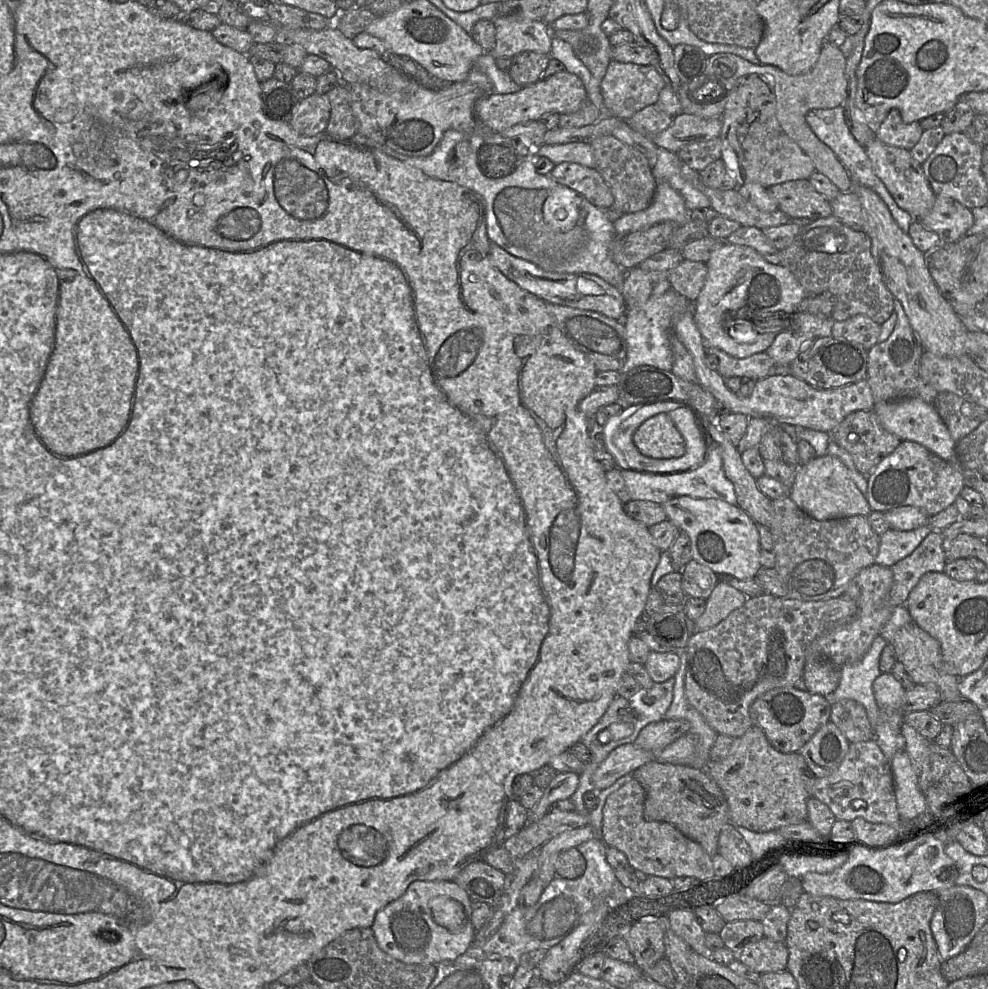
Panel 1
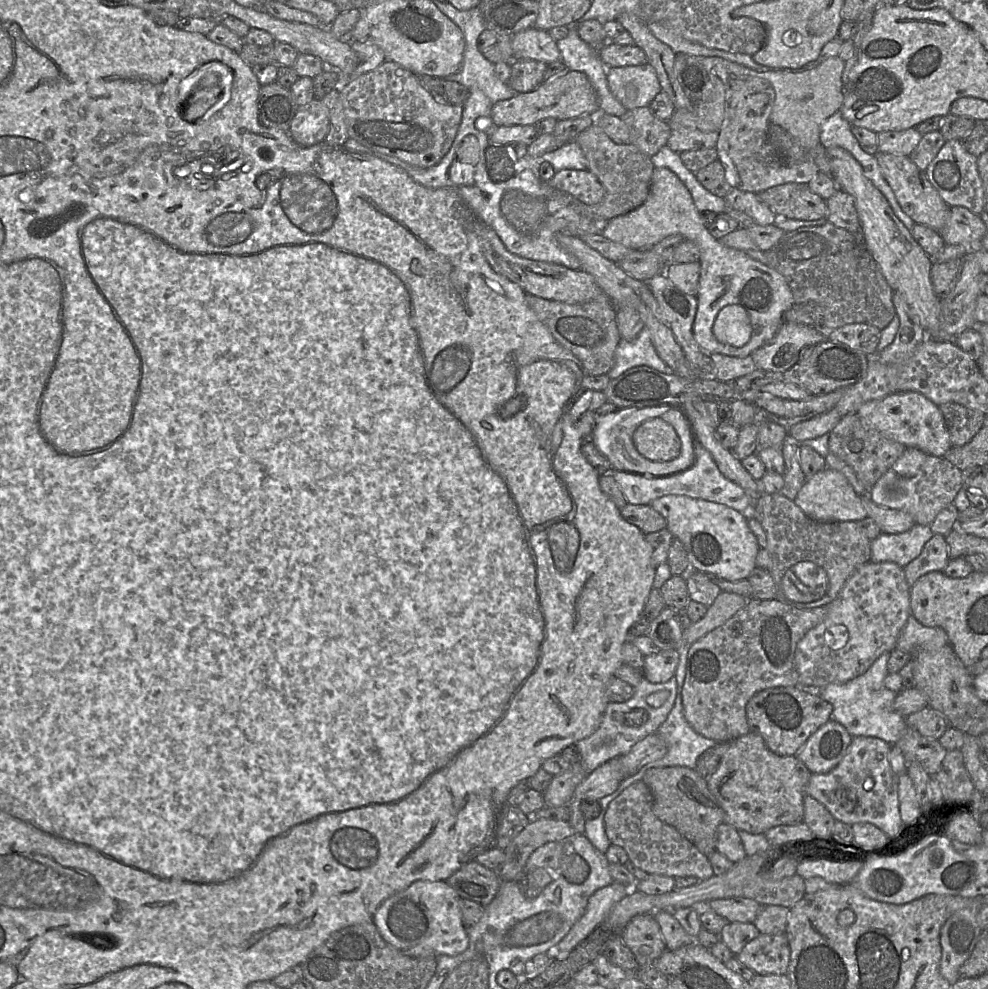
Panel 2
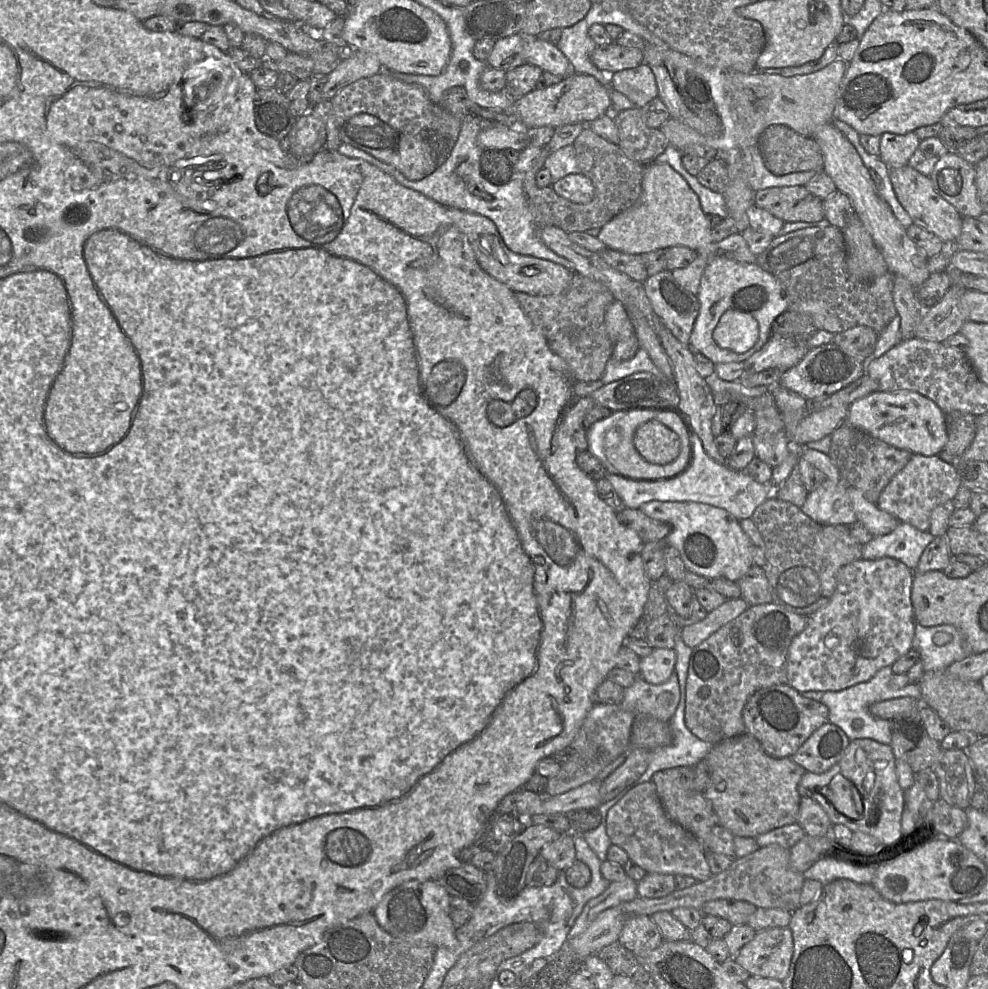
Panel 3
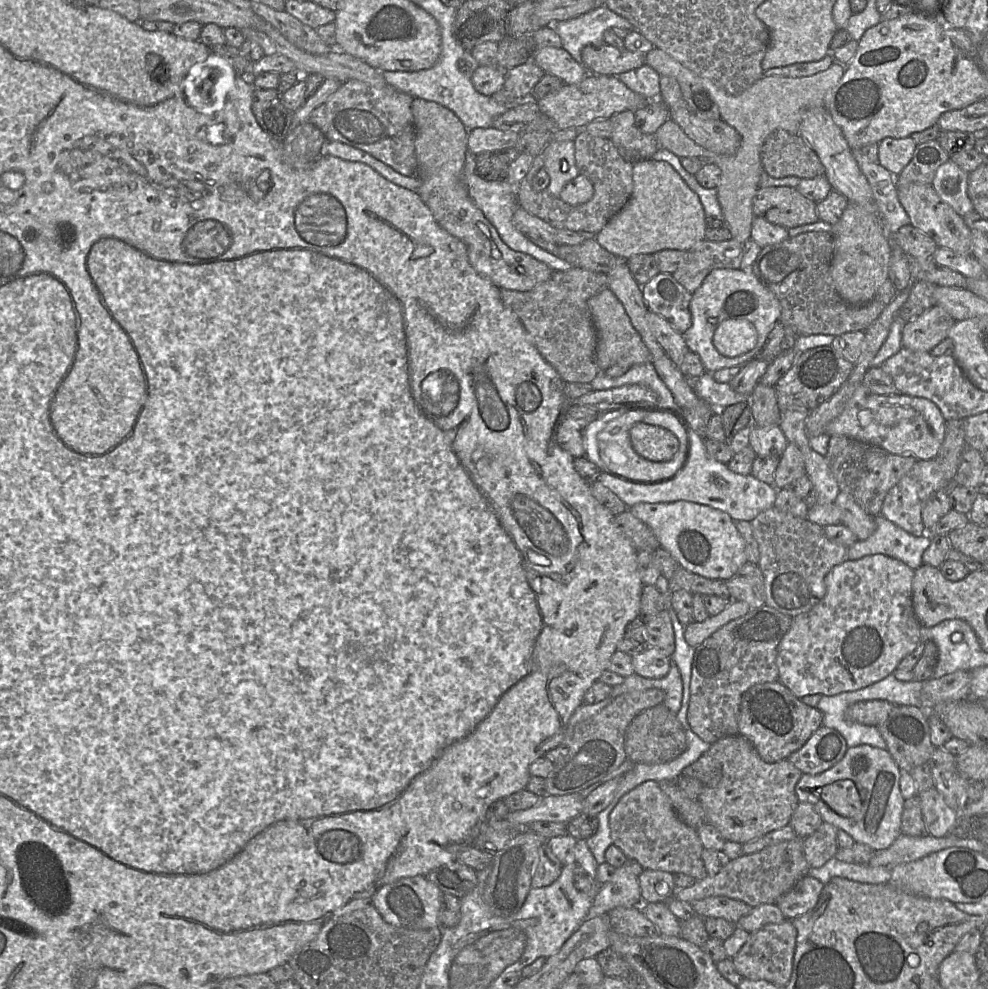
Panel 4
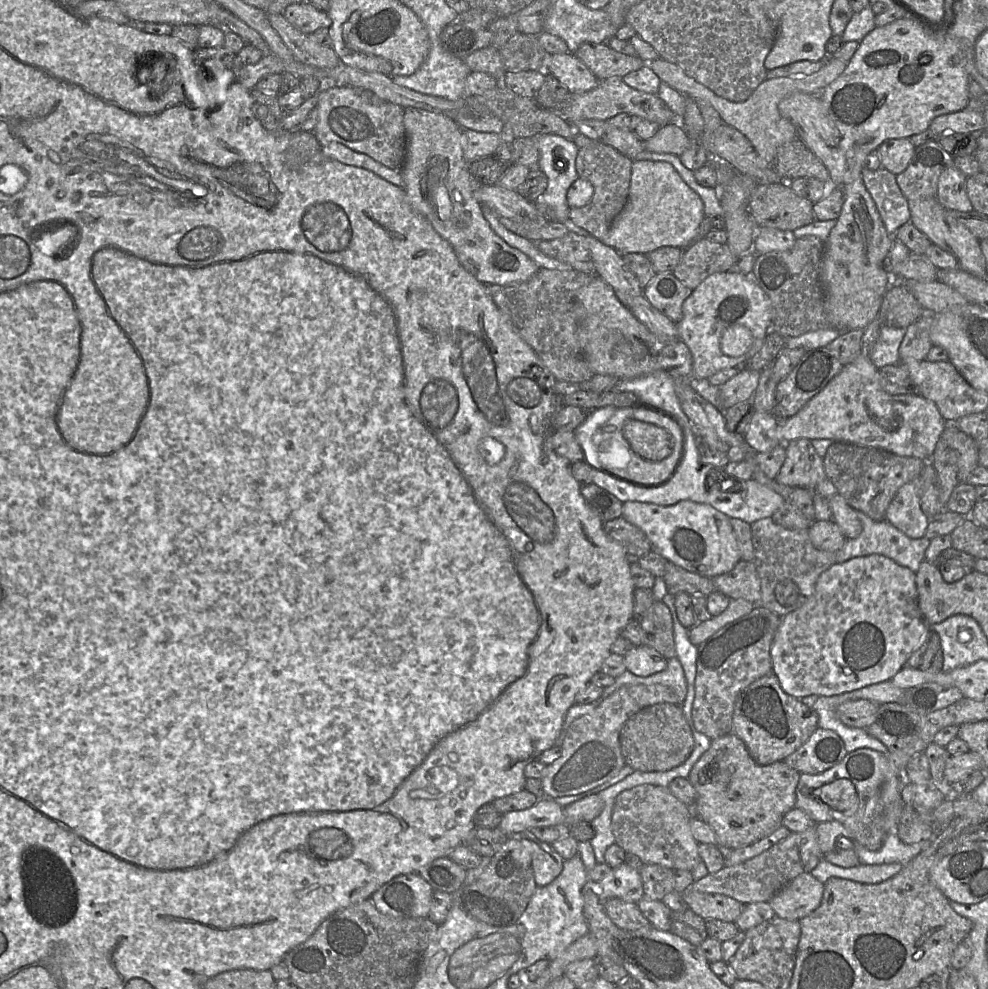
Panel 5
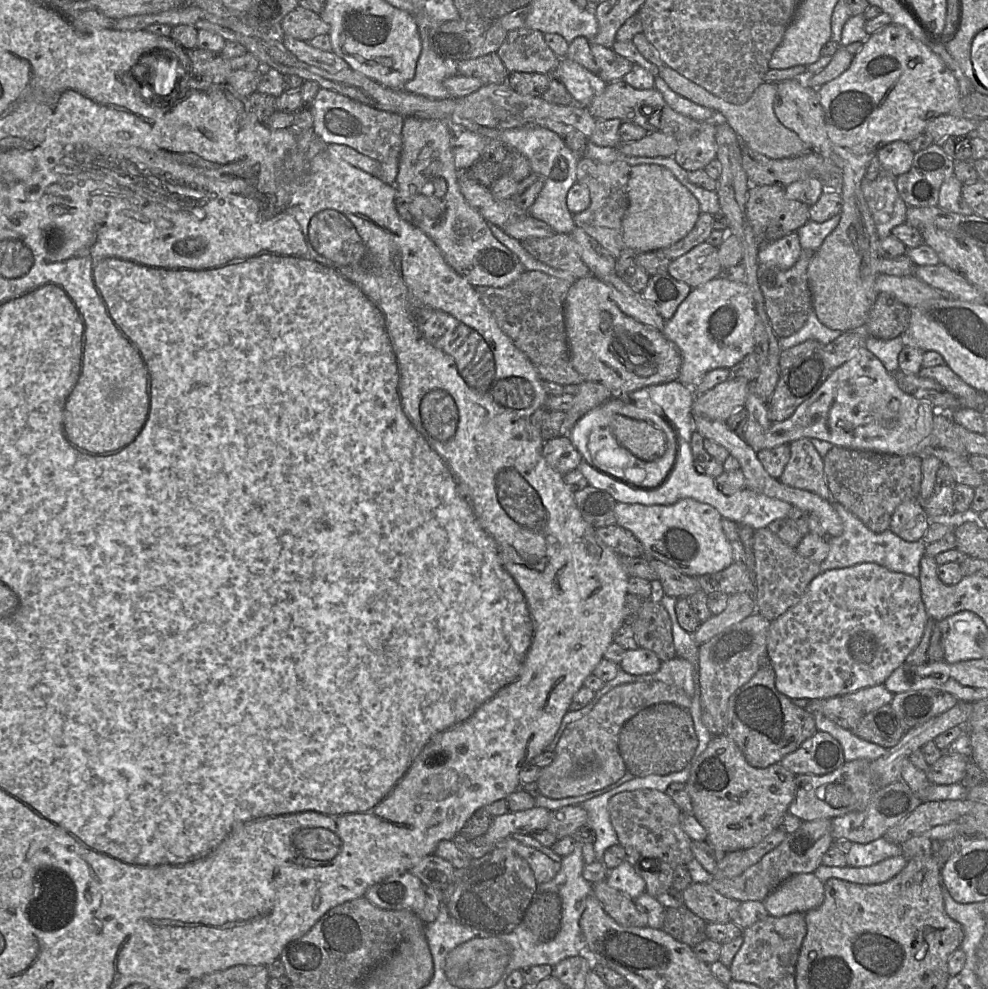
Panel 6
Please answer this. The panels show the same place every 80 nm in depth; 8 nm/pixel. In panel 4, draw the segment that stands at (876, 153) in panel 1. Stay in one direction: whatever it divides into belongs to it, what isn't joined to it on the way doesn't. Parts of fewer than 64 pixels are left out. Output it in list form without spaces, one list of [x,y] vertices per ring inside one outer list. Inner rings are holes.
[[[929,184],[897,185],[898,199],[910,218],[910,224],[931,237],[938,247],[961,255],[972,255],[972,231],[962,216],[944,202]]]

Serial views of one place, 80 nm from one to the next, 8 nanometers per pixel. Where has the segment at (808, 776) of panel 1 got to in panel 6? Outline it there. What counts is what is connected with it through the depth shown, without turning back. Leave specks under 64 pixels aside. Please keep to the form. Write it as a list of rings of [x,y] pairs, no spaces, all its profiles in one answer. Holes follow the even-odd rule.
[[[726,735],[713,736],[705,751],[693,764],[687,791],[692,801],[691,813],[707,832],[706,842],[717,853],[718,860],[727,853],[746,850],[758,845],[779,829],[796,795],[796,775],[781,763],[767,768],[755,768],[745,759],[737,744]]]

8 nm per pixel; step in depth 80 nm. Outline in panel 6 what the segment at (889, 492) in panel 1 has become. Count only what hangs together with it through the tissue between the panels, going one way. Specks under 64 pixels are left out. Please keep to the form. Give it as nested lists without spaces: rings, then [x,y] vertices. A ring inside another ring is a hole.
[[[919,499],[907,500],[893,512],[889,530],[905,541],[916,542],[922,538],[930,521]]]

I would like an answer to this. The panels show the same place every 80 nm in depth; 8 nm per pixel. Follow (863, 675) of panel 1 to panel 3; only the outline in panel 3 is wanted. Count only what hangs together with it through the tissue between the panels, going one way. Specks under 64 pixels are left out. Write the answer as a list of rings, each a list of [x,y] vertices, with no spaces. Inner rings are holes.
[[[891,666],[881,668],[871,679],[840,691],[824,692],[822,702],[829,711],[828,722],[843,730],[850,741],[856,739],[872,739],[882,744],[891,743],[891,720],[876,718],[869,711],[870,705],[894,698],[912,697],[921,700],[921,688],[918,684],[907,684],[902,688],[893,688]]]

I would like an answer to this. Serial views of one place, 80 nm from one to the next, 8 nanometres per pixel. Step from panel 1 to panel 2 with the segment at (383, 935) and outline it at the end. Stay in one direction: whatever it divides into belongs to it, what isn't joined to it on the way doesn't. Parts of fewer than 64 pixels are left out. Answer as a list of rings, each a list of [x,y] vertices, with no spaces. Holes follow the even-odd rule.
[[[416,881],[386,899],[375,912],[372,921],[383,939],[404,955],[416,958],[457,956],[469,946],[460,899],[446,881]]]

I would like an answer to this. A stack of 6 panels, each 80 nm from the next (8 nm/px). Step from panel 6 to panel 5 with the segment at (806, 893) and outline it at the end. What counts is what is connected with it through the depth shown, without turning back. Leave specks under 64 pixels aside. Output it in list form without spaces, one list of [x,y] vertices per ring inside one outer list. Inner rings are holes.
[[[802,873],[778,891],[768,903],[777,917],[799,921],[819,907],[823,891],[822,882],[811,873]]]

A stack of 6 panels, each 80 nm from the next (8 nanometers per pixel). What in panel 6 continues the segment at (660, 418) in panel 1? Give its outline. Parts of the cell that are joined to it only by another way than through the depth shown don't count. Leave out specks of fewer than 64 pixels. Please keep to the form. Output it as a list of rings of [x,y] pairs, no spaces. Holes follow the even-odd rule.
[[[615,415],[611,418],[611,431],[617,443],[637,459],[654,461],[666,452],[666,435],[652,422]]]

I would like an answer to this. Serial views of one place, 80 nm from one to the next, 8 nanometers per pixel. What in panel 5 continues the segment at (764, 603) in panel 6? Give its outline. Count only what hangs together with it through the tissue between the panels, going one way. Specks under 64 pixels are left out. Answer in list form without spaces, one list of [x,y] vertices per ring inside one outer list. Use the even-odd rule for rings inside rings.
[[[772,517],[763,518],[750,524],[754,546],[754,560],[761,583],[761,605],[783,617],[803,606],[814,594],[816,582],[824,571],[836,563],[836,552],[817,549],[809,537],[807,529],[787,529],[776,524]]]

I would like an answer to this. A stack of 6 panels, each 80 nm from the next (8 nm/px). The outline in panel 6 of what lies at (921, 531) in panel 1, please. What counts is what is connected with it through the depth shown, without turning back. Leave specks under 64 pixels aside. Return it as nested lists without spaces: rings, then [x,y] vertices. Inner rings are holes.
[[[833,502],[833,507],[842,520],[843,532],[840,536],[828,537],[829,553],[820,564],[821,572],[870,562],[890,571],[907,574],[918,579],[920,560],[925,555],[927,546],[923,541],[905,541],[889,529],[882,533],[874,533],[840,503]]]

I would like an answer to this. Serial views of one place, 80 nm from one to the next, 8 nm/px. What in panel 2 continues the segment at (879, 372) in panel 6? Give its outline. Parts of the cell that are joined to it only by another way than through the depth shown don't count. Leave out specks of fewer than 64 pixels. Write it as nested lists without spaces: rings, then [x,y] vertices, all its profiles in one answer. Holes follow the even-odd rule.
[[[899,392],[861,405],[856,414],[884,437],[917,448],[929,455],[943,457],[952,447],[949,432],[939,407],[919,392]]]

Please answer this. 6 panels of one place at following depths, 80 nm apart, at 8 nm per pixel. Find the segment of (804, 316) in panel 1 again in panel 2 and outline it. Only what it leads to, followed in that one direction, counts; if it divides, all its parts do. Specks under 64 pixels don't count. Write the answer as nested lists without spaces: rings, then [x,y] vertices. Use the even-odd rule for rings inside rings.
[[[783,323],[774,337],[751,353],[757,367],[765,371],[785,372],[800,359],[802,350],[828,340],[827,332],[802,324]]]

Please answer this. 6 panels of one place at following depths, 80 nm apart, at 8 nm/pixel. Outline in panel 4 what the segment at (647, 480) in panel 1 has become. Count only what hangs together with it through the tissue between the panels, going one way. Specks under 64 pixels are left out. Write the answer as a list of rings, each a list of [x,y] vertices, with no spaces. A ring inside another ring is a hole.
[[[689,428],[689,452],[685,465],[674,478],[656,484],[635,483],[624,476],[614,476],[601,471],[598,476],[604,486],[614,492],[627,506],[638,503],[670,503],[688,501],[708,505],[726,512],[734,521],[751,522],[761,512],[774,506],[778,489],[751,474],[742,475],[731,471],[727,464],[712,458],[706,451],[703,436]]]

